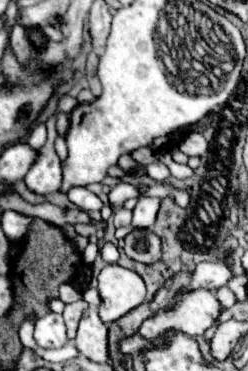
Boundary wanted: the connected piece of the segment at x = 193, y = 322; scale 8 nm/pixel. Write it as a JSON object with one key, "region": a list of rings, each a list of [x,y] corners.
{"region":[[[195,290],[177,296],[177,306],[171,312],[157,312],[153,318],[145,320],[139,328],[139,336],[153,342],[167,330],[181,330],[185,334],[203,334],[211,328],[221,314],[221,304],[217,296],[209,290]]]}

